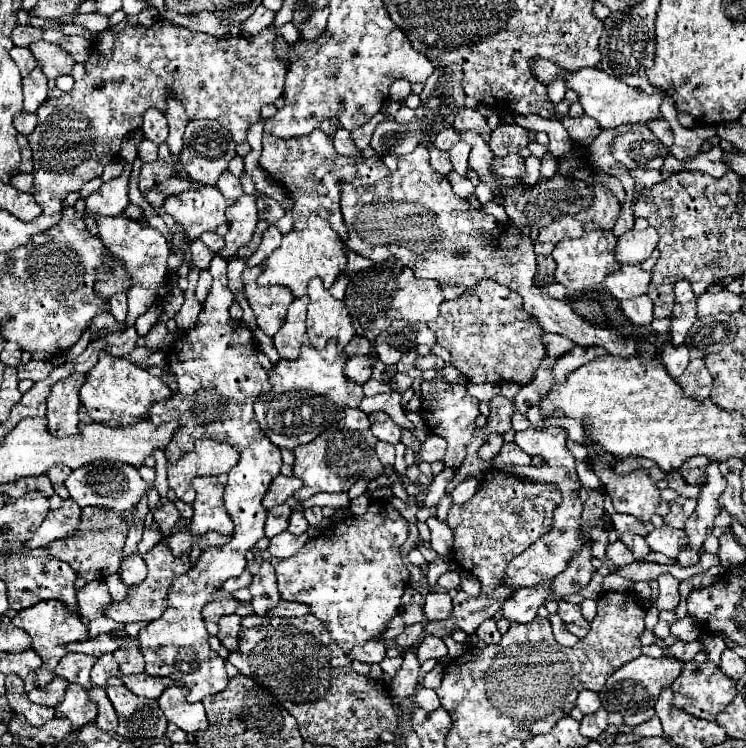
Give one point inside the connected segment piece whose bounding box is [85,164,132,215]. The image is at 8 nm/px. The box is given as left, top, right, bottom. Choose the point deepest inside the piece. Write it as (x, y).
(112, 197)

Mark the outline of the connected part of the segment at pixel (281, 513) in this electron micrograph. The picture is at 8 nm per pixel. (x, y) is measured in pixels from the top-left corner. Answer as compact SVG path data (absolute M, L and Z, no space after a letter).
M277 505L269 511L267 515L267 523L265 523L265 537L275 537L283 531L287 531L289 525L289 515L291 515L291 507L289 505Z

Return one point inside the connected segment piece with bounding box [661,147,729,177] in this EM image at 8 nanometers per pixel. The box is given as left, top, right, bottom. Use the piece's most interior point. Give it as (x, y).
(712, 162)

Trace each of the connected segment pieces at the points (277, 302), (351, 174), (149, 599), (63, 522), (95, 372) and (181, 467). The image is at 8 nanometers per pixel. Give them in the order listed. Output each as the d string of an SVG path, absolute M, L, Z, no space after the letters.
M263 263L255 267L247 267L243 271L243 283L245 283L245 297L255 313L259 329L273 337L279 327L285 321L287 307L293 301L293 295L287 287L261 287L257 283L257 277L263 273Z
M320 128L311 131L308 135L293 137L293 139L271 139L271 135L263 135L263 153L259 165L277 181L281 183L293 203L293 229L301 231L307 227L307 219L311 213L319 213L321 217L331 221L331 227L337 231L339 239L345 243L349 239L339 199L341 199L341 185L353 179L363 179L363 183L377 183L389 169L377 157L357 159L357 157L343 157L335 151L333 141Z
M165 541L155 543L155 547L143 557L145 565L147 565L147 577L143 583L139 585L129 585L127 587L127 595L121 602L111 601L109 607L105 607L105 615L111 617L117 623L131 623L131 621L153 621L157 617L161 617L161 611L165 611L165 599L167 599L167 591L169 591L169 583L173 581L173 577L185 573L191 563L189 560L189 552L185 552L179 556L173 555L171 549L167 547Z
M65 499L61 509L49 511L49 515L45 517L45 521L41 523L41 527L37 529L35 537L31 541L27 541L25 545L29 549L37 549L37 547L45 547L51 541L57 539L65 539L77 533L77 525L81 519L81 509L77 503L73 503L73 499Z
M105 351L99 355L97 365L87 373L87 381L81 387L81 403L87 407L91 419L109 427L129 427L147 419L151 405L167 399L169 395L169 385L165 385L159 377L149 375L145 369L135 367L127 359L105 355Z
M201 439L195 443L193 451L183 453L177 463L167 467L167 483L185 501L185 493L191 489L191 481L195 477L227 474L237 459L239 453L233 445Z

